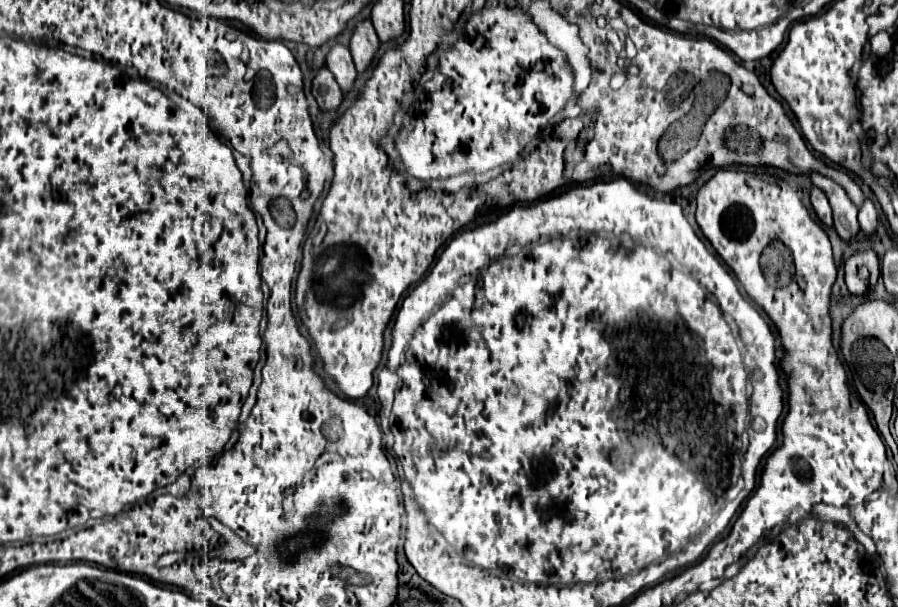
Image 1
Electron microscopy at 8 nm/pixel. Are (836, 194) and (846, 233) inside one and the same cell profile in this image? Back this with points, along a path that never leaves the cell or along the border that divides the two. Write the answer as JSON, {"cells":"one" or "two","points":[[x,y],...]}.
{"cells":"one","points":[[837,214]]}

